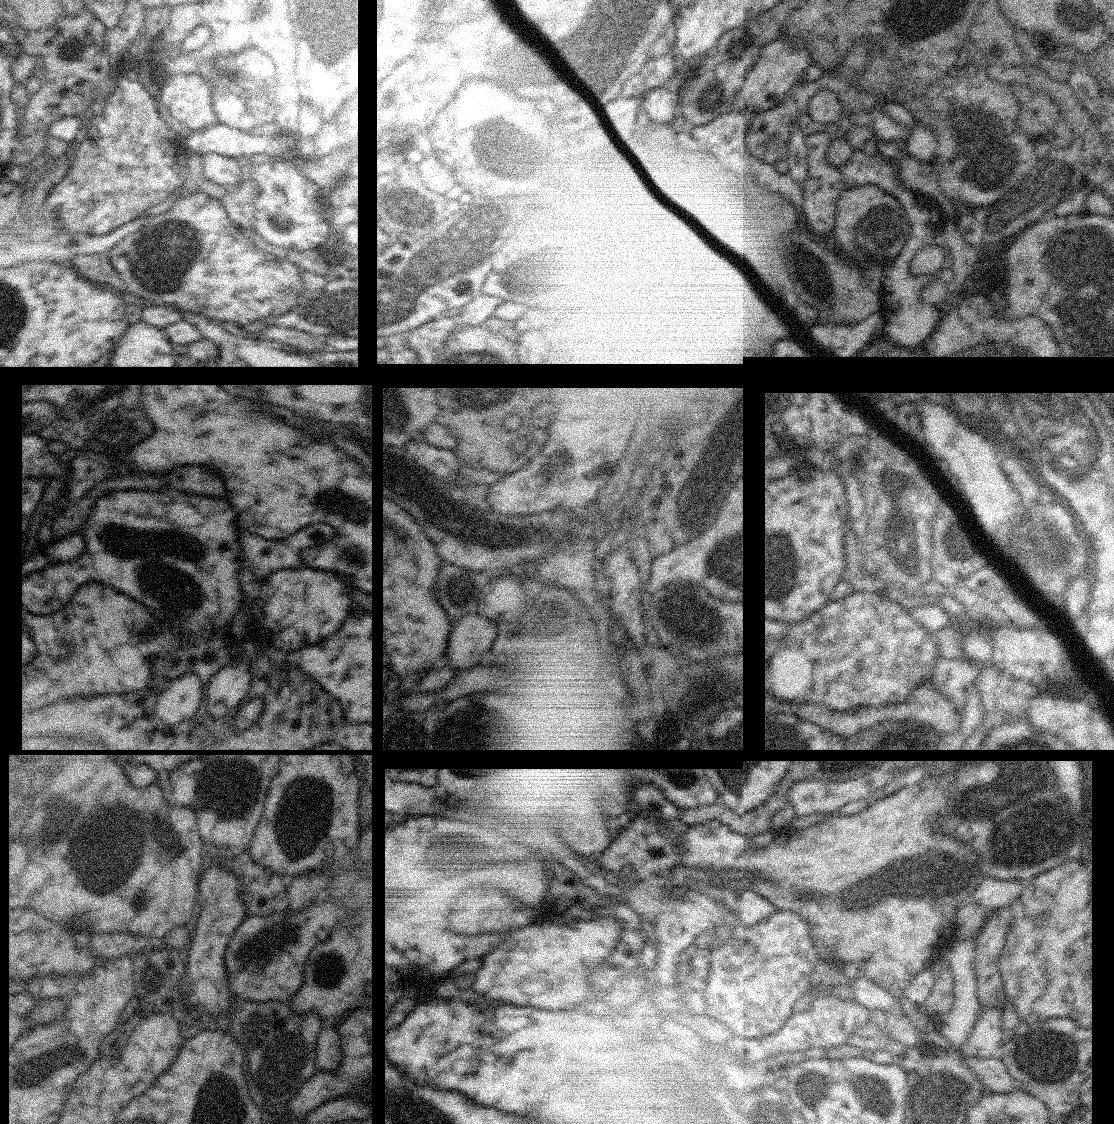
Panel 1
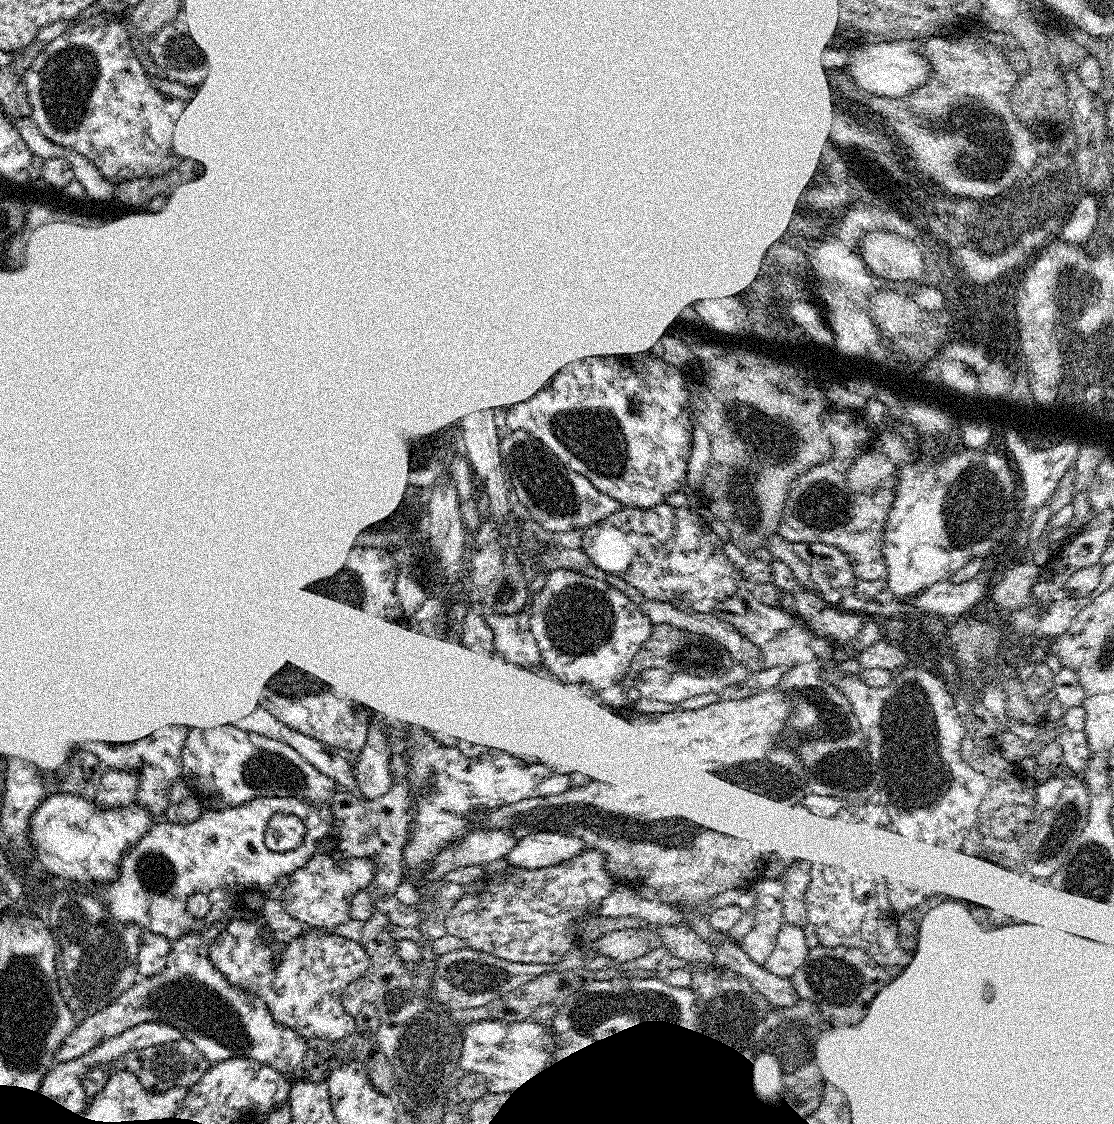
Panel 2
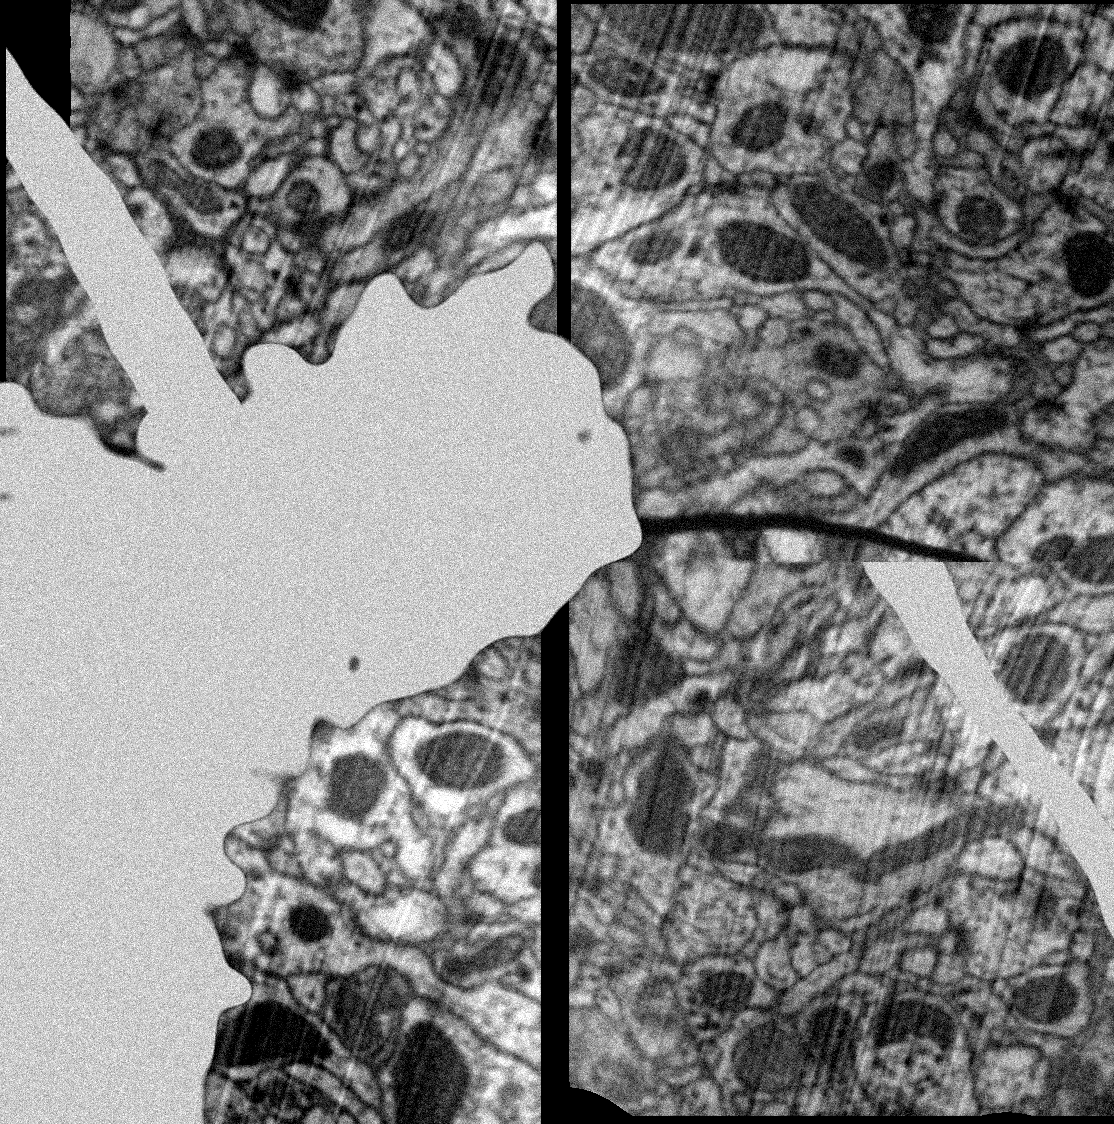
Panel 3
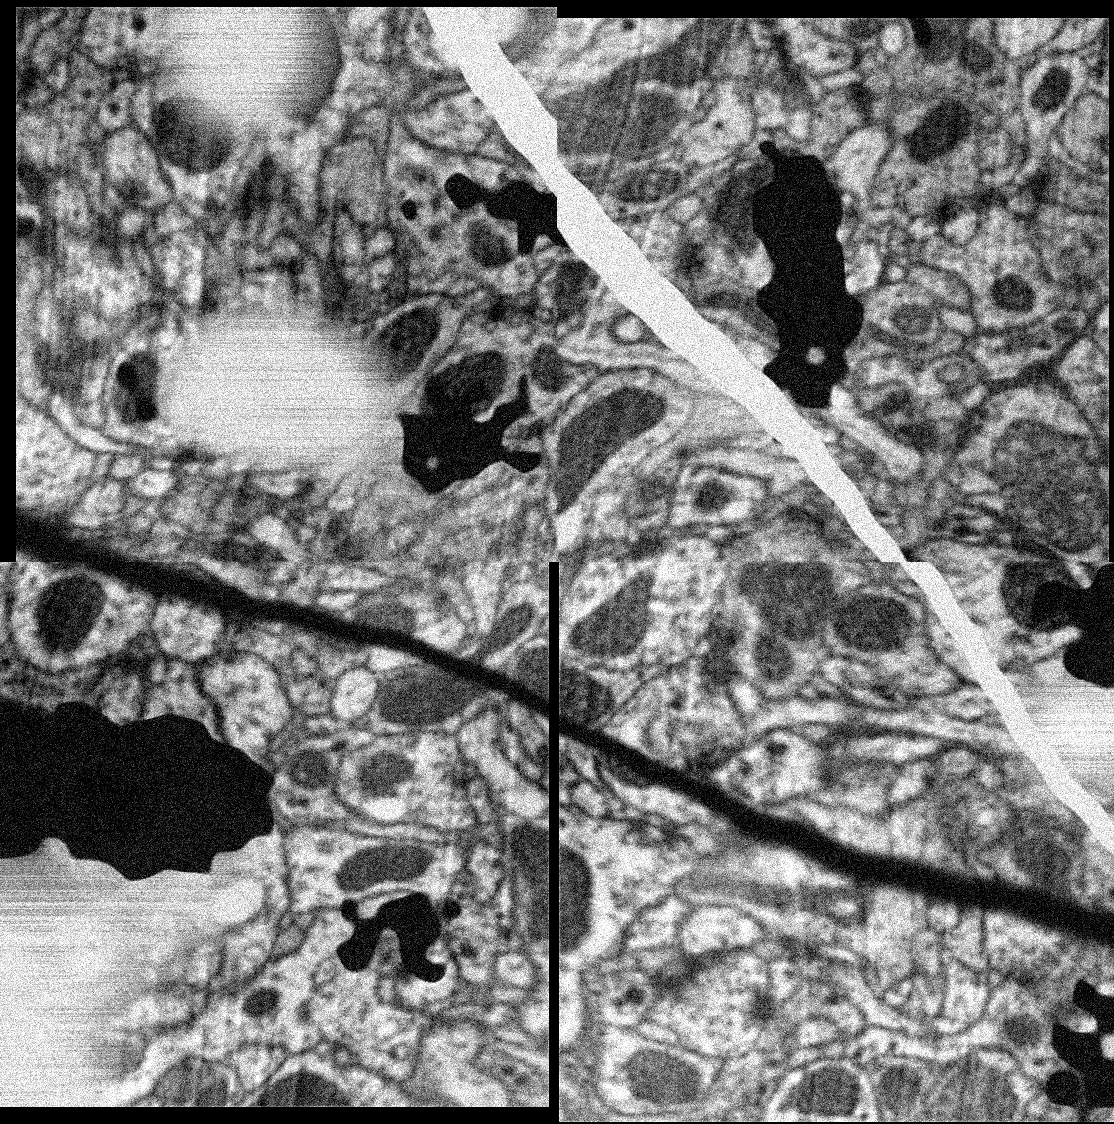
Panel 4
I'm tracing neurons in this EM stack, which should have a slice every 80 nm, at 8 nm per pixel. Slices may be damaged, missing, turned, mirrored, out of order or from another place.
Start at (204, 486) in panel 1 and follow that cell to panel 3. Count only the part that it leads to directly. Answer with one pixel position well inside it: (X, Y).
(958, 433)

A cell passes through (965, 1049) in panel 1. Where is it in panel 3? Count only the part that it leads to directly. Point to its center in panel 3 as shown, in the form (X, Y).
(773, 964)

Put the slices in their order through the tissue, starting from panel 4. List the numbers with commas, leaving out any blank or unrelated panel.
4, 3, 2, 1

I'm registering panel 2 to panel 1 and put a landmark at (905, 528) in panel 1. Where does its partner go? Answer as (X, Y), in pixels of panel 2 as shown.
(752, 473)

